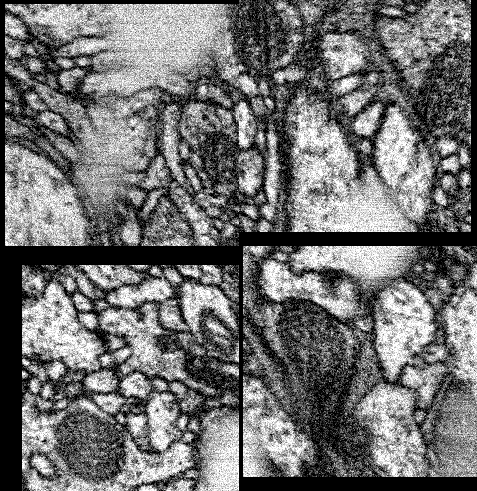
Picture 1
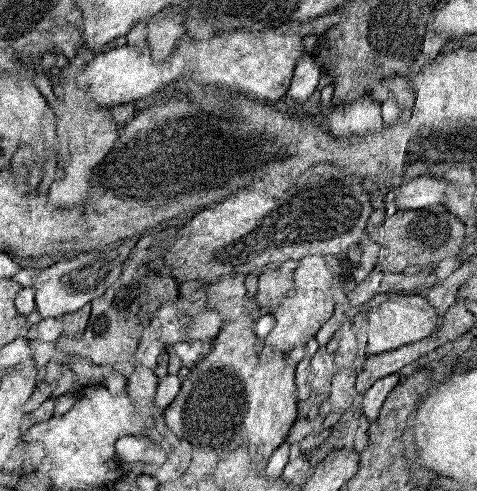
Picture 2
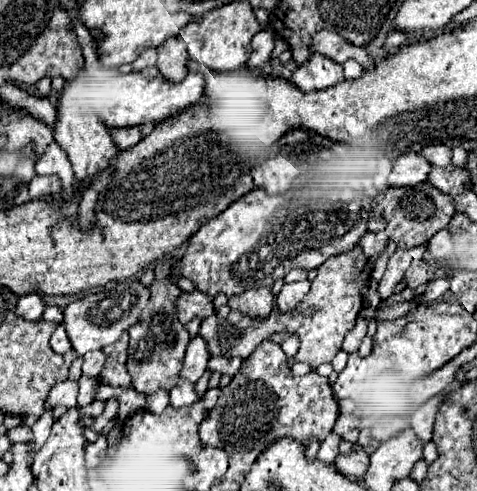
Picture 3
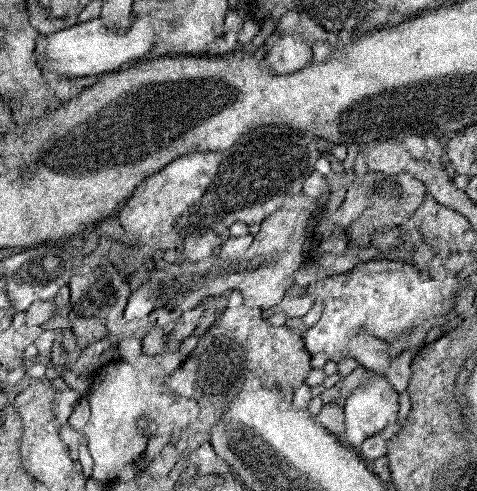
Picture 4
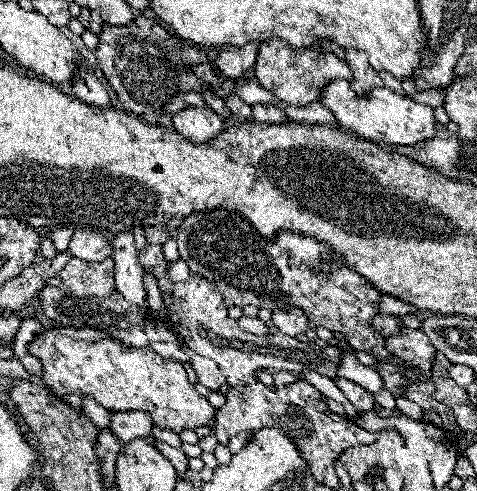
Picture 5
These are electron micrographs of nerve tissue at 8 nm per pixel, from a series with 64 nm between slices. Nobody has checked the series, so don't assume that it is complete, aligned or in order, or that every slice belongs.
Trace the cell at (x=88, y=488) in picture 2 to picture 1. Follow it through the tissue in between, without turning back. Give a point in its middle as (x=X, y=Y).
(x=46, y=330)

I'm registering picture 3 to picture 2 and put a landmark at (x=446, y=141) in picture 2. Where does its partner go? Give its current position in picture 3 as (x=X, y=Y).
(x=413, y=126)

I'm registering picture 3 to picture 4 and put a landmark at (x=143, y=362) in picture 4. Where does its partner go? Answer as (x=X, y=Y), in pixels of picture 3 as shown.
(x=169, y=411)

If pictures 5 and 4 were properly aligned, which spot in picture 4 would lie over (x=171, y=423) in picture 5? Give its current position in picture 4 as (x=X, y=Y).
(x=344, y=352)

